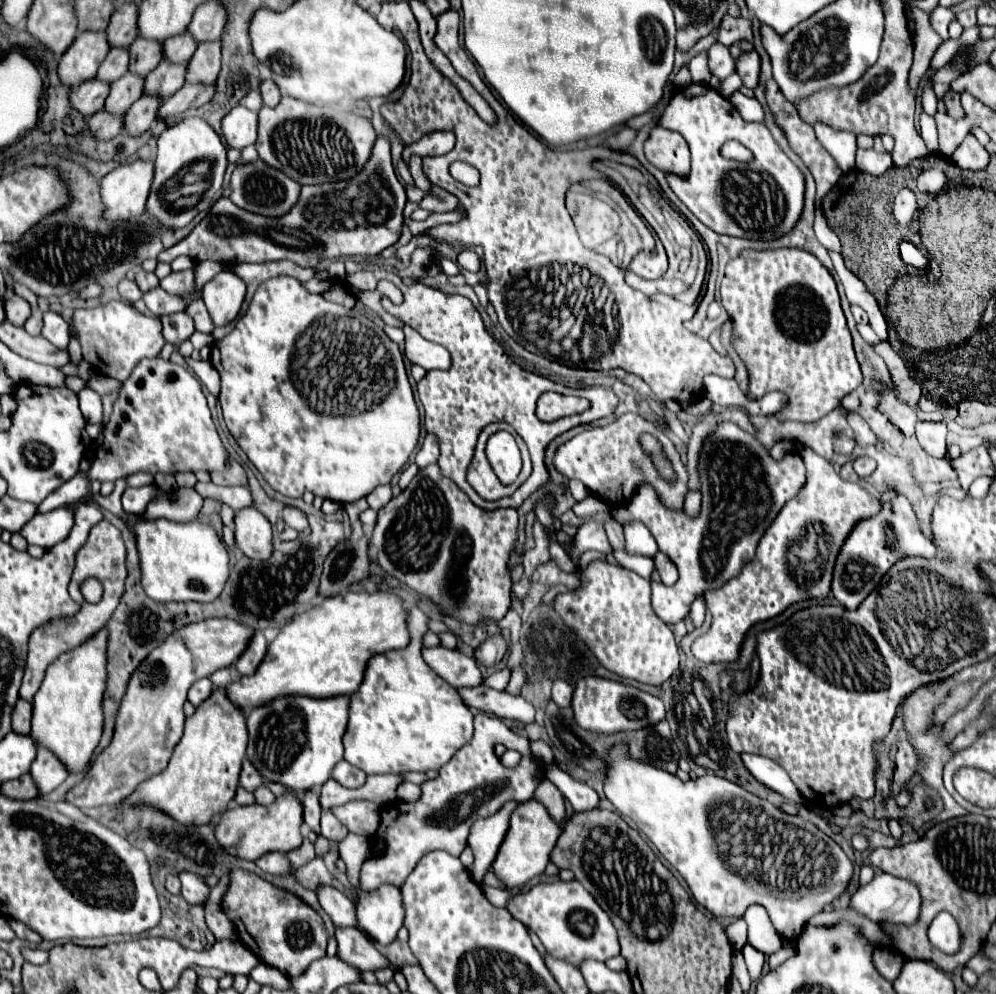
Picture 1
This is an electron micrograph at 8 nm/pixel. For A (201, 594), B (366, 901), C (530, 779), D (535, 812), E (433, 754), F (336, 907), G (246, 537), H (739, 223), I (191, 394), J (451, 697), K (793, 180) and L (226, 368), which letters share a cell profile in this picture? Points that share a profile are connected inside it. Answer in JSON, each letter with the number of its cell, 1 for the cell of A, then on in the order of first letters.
{"A":1,"B":2,"C":3,"D":4,"E":5,"F":6,"G":7,"H":8,"I":9,"J":5,"K":8,"L":10}

